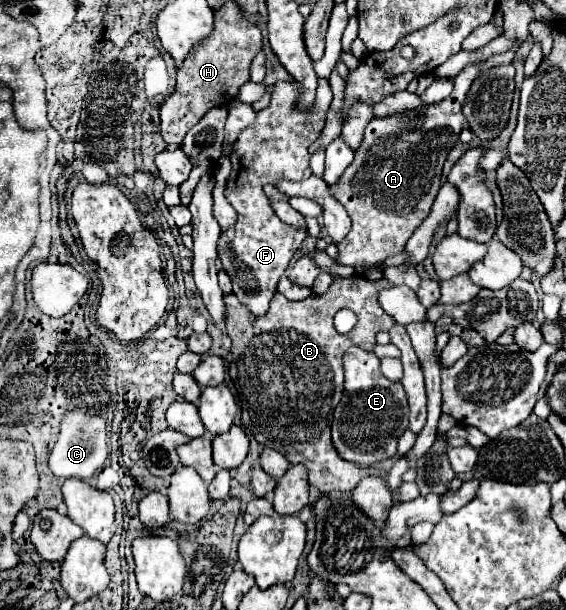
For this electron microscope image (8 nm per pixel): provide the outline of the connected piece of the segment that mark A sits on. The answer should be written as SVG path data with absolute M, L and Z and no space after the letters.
M483 61L471 63L459 75L455 75L453 93L439 103L427 105L425 109L419 109L417 113L401 113L401 115L383 117L383 119L371 119L371 123L365 129L363 143L355 151L353 163L341 175L339 185L335 185L331 189L335 199L347 209L347 213L353 221L351 231L337 245L339 255L335 257L335 261L339 265L379 267L387 257L403 251L407 239L415 233L415 229L423 223L423 219L431 211L435 195L441 187L441 169L443 169L445 157L451 151L451 147L459 141L459 133L465 127L461 103L463 103L469 87L471 87L471 81L477 77L477 73L483 69L483 65L485 65Z

